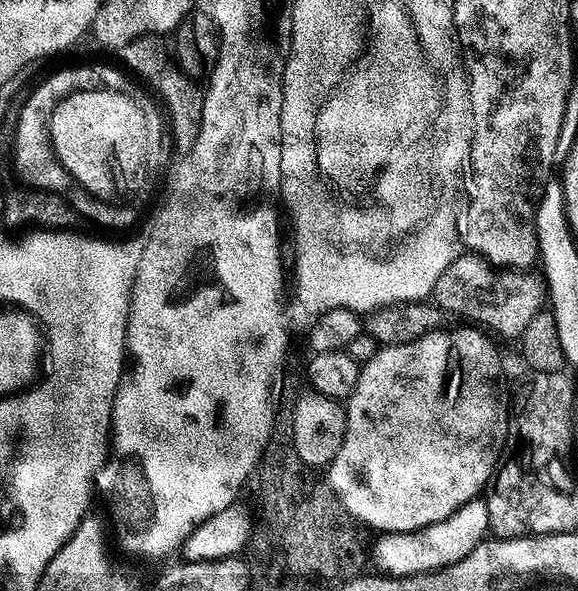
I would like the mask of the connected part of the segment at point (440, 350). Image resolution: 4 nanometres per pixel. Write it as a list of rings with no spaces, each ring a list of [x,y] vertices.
[[[437,328],[426,336],[414,340],[410,344],[397,346],[380,346],[368,362],[360,367],[358,384],[354,384],[354,392],[346,400],[346,436],[342,436],[342,444],[338,448],[338,456],[326,467],[328,487],[338,496],[340,503],[350,512],[361,527],[376,530],[380,534],[401,534],[411,530],[421,530],[430,524],[438,524],[438,520],[446,520],[458,508],[473,501],[487,487],[492,471],[500,460],[500,452],[504,445],[506,422],[502,417],[502,406],[496,399],[496,377],[500,374],[500,358],[496,355],[496,346],[491,342],[483,329],[464,328],[468,330],[444,330]]]

